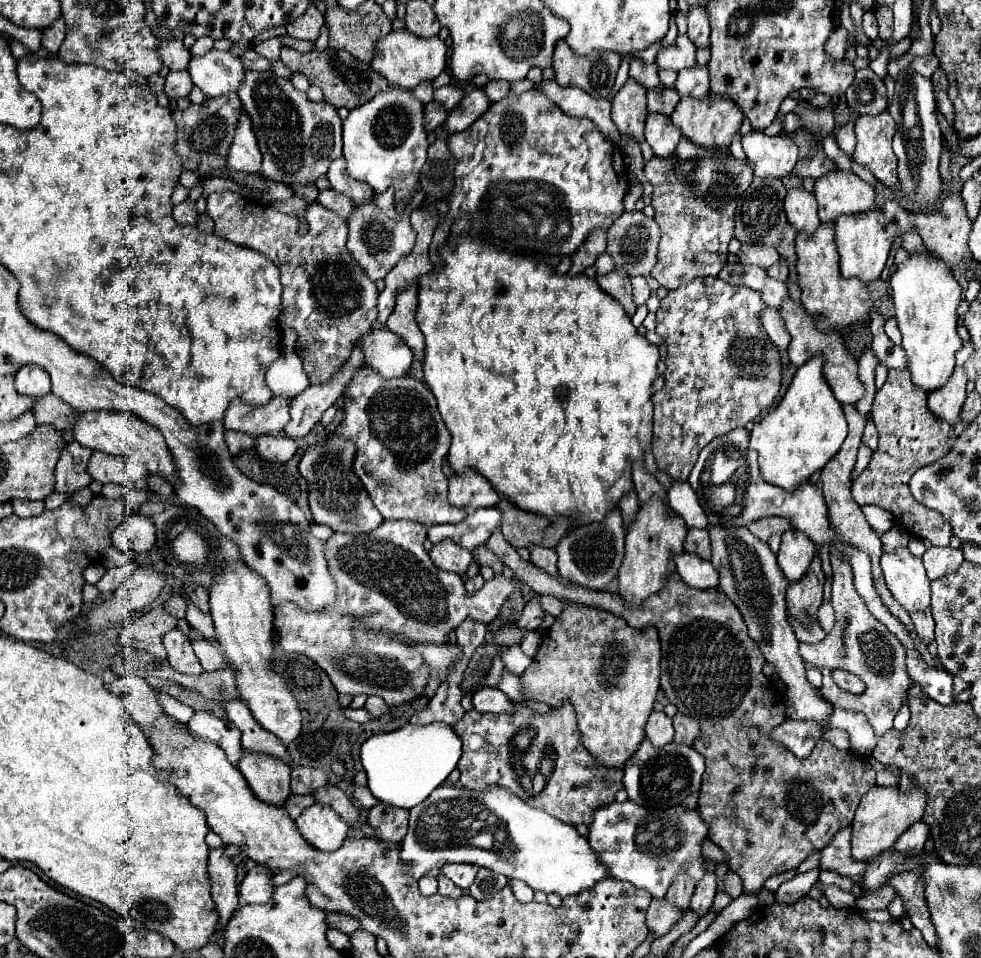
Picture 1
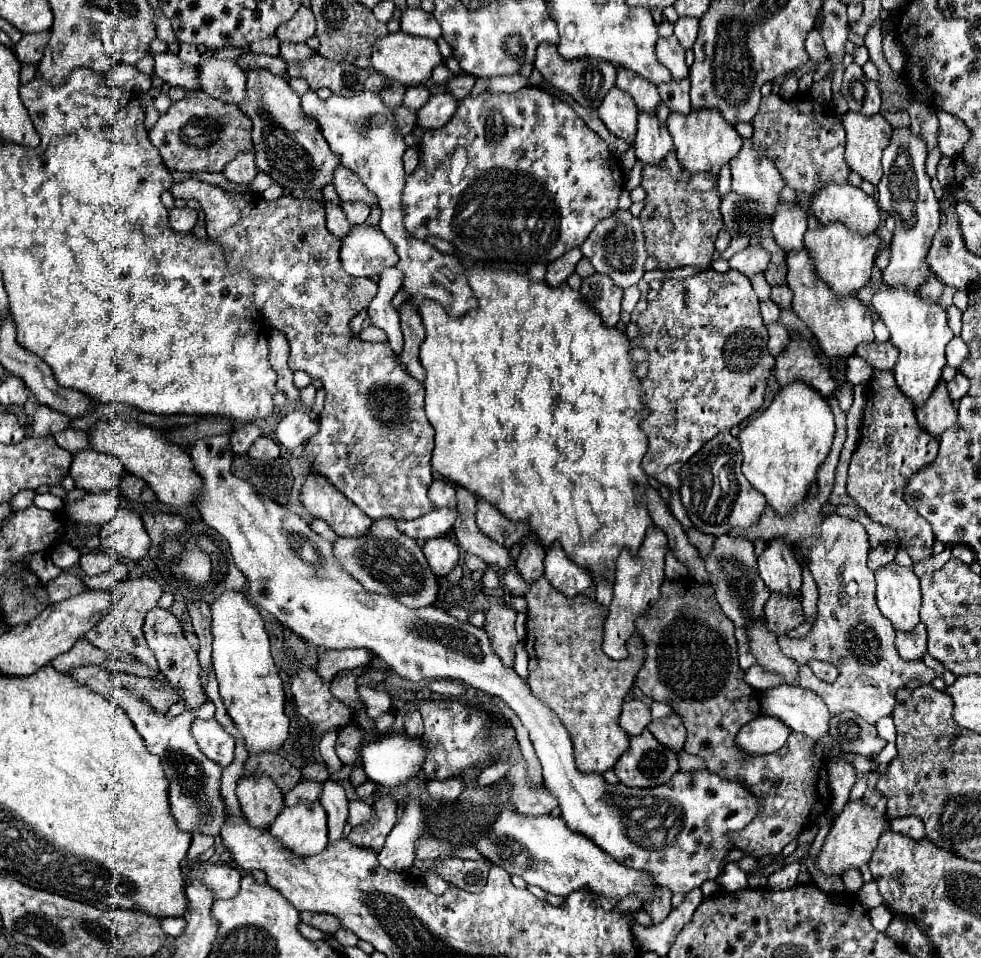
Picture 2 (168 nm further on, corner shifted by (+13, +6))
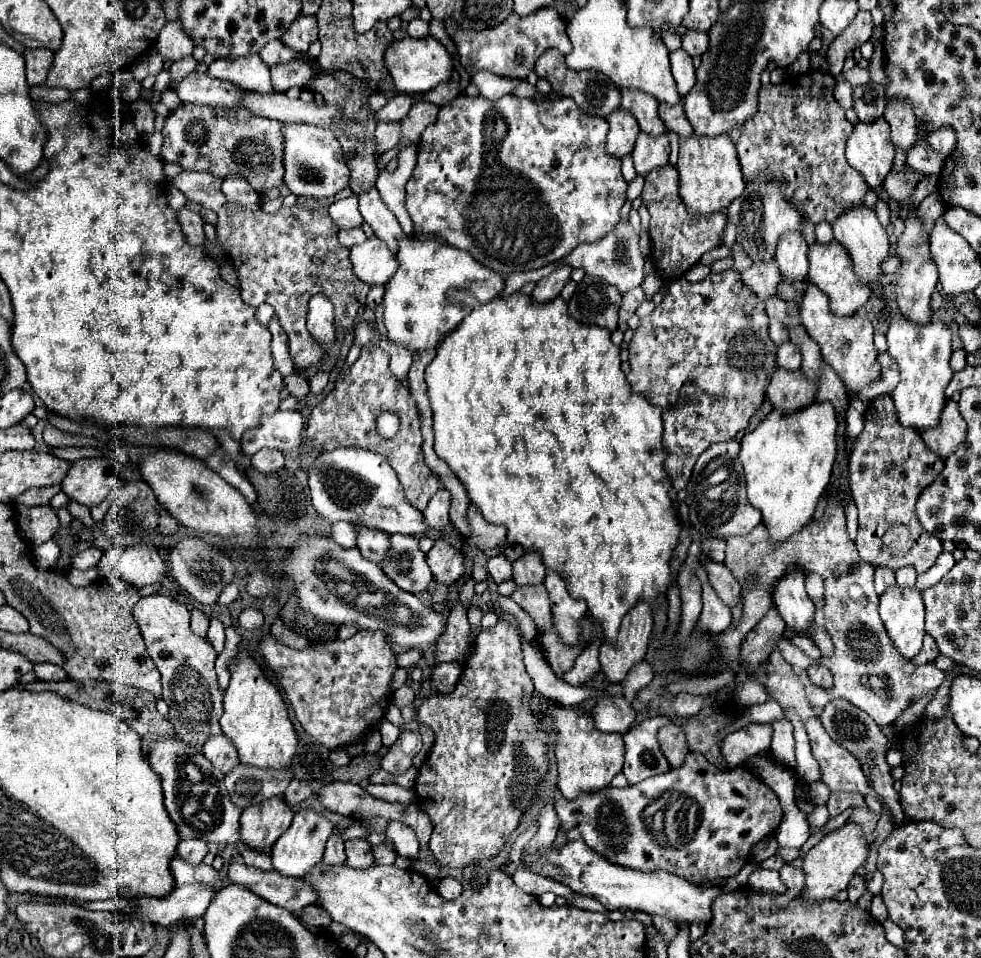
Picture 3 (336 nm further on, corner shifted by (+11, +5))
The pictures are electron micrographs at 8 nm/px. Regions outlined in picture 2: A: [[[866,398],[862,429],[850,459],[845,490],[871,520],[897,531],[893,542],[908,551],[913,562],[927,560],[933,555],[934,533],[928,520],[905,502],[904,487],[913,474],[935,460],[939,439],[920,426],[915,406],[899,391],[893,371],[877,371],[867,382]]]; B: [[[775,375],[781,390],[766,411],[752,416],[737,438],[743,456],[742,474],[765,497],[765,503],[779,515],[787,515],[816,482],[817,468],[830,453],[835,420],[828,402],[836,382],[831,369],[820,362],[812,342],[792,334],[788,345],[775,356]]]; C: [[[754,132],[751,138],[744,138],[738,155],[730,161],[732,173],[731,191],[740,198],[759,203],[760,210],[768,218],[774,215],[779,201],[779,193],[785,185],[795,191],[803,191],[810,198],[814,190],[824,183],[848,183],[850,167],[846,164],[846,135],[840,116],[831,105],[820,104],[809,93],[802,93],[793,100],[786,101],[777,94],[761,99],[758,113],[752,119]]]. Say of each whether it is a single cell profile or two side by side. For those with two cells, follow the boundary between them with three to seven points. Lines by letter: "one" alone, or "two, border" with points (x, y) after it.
A: one
B: two, border (781, 387), (792, 380), (800, 379), (826, 399)
C: two, border (751, 138), (774, 164), (785, 184)

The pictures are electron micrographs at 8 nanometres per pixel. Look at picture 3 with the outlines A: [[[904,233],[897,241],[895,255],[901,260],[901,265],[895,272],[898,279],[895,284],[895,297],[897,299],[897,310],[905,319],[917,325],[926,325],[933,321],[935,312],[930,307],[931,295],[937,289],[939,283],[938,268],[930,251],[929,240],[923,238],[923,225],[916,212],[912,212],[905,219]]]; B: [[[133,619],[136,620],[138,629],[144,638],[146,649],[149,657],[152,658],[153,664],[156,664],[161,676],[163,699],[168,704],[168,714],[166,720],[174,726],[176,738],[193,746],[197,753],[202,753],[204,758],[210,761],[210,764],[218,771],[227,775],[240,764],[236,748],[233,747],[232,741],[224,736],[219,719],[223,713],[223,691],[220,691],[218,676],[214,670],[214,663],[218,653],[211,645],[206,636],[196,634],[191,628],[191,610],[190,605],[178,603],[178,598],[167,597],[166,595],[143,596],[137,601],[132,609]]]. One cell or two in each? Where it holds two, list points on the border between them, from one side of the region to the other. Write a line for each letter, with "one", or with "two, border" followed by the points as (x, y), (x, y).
A: one
B: two, border (222, 734), (210, 737), (204, 743), (201, 752)

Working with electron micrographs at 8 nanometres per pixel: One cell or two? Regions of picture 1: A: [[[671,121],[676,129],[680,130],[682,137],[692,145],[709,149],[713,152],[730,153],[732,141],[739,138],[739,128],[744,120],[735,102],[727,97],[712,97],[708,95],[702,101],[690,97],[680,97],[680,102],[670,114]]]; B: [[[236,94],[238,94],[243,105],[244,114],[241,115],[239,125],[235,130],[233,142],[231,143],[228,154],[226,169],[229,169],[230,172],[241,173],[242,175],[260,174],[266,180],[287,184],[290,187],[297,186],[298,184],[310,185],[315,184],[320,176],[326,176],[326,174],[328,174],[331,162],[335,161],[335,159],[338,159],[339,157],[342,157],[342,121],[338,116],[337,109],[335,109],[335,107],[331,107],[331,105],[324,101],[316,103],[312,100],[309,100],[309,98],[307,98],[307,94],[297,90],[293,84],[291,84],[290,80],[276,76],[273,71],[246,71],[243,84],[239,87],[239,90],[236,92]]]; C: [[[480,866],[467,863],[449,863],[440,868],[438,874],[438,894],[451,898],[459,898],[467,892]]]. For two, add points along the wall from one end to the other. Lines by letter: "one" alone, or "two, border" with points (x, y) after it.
A: one
B: two, border (245, 112), (250, 120), (261, 155), (260, 173)
C: two, border (440, 873), (446, 875), (465, 891)

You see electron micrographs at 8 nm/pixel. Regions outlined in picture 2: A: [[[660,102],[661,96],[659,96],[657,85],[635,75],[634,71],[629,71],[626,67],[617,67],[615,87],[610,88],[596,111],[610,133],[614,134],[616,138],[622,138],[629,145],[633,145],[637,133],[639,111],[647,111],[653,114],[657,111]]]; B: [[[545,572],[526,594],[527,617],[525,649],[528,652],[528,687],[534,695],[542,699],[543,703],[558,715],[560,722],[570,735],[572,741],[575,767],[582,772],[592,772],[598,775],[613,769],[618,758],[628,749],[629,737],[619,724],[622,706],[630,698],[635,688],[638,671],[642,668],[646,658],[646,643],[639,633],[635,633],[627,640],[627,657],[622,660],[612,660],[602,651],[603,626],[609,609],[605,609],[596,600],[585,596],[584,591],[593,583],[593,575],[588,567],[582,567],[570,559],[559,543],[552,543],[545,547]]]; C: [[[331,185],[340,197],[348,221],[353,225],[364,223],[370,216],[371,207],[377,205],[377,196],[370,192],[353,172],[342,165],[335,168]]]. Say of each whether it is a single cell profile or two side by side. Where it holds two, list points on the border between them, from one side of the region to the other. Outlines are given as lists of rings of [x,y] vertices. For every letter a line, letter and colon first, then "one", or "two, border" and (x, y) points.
A: two, border (615, 87), (623, 90), (633, 100), (634, 105), (639, 110)
B: two, border (543, 574), (557, 589), (566, 595), (573, 596), (583, 593)
C: two, border (341, 203), (360, 200), (371, 206)

